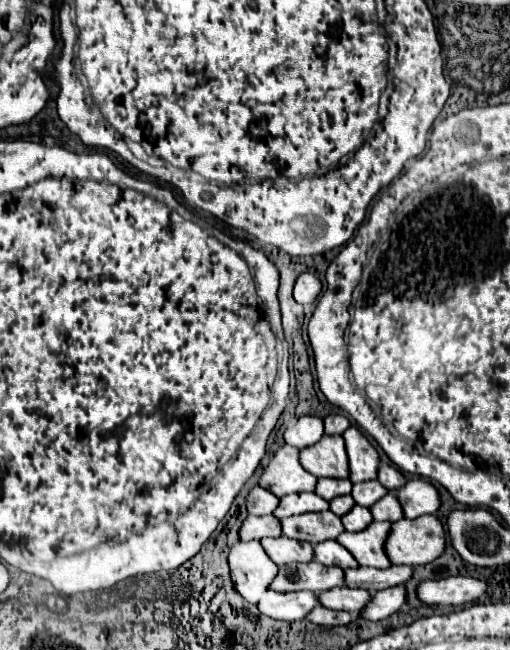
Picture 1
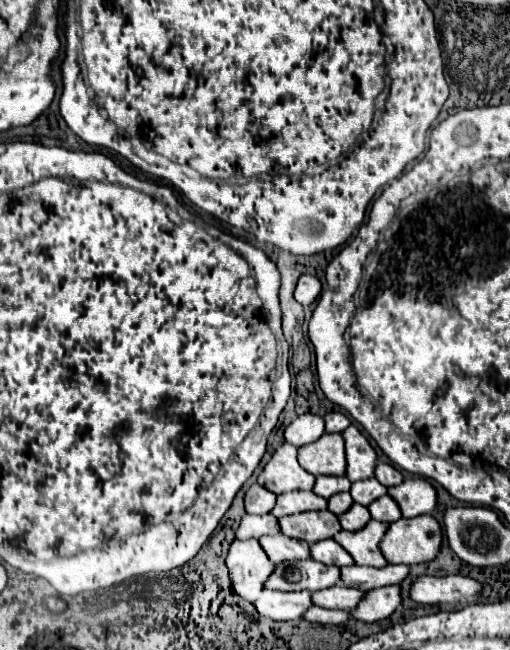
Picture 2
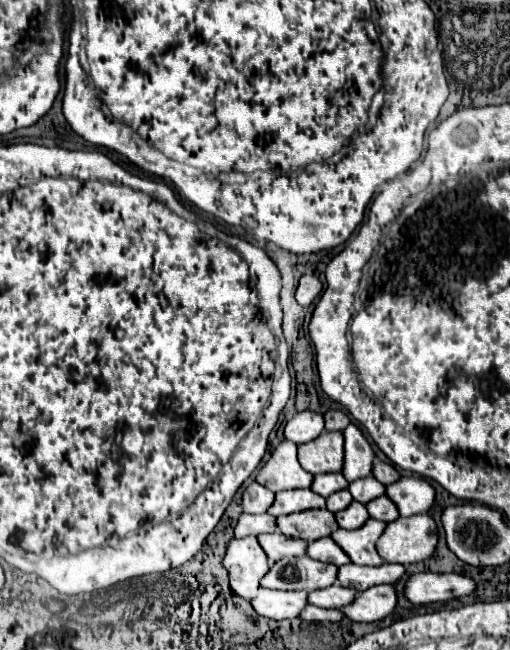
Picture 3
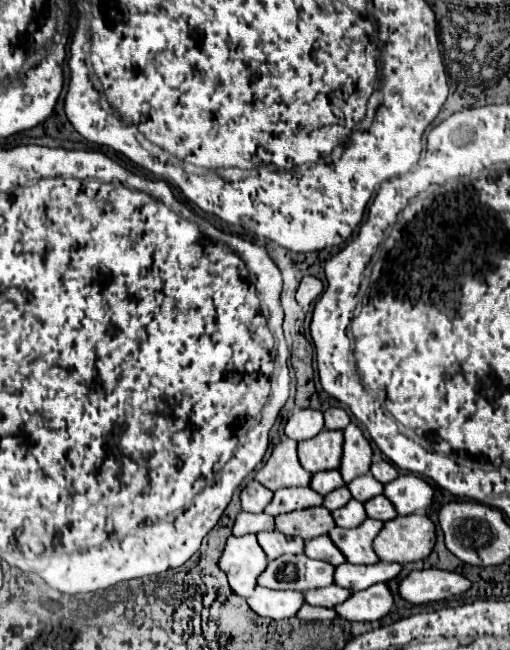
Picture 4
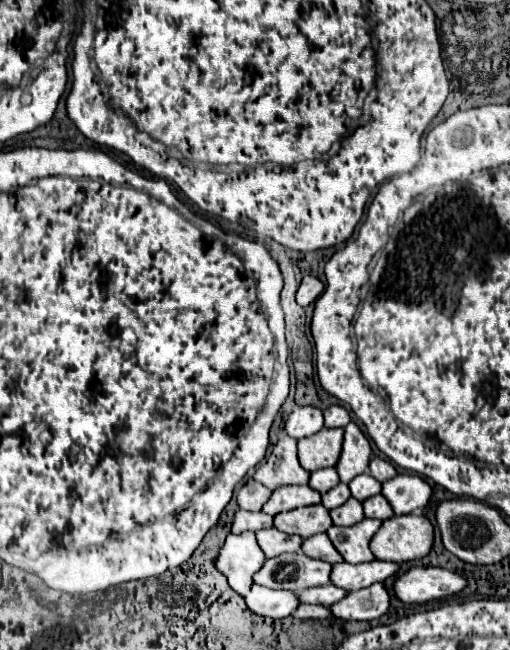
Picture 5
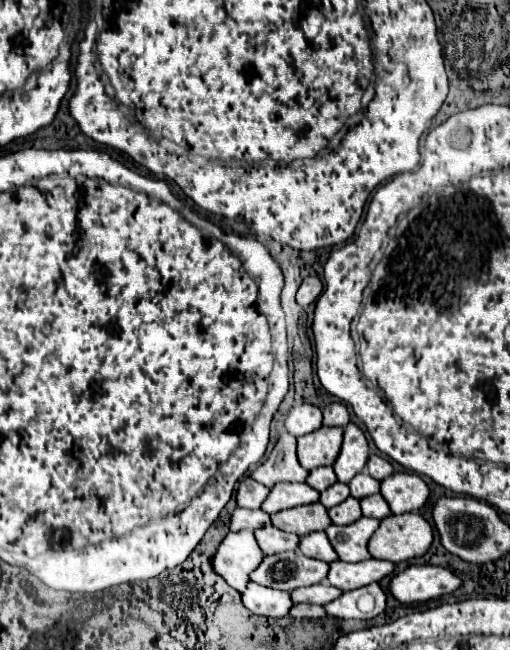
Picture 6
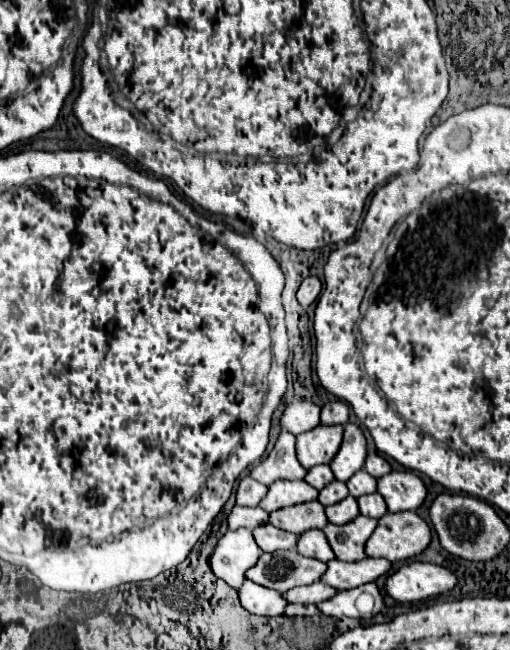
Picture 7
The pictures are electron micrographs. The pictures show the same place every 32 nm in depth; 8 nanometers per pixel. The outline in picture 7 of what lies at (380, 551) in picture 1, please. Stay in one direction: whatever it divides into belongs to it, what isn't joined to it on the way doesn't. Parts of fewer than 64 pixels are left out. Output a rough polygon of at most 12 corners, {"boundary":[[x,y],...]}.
{"boundary":[[368,516],[322,532],[336,560],[366,558],[364,544],[376,520]]}

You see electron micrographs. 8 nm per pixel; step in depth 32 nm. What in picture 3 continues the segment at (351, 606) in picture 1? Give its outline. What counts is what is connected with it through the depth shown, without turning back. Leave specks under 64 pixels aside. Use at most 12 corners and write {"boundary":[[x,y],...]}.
{"boundary":[[340,584],[308,594],[308,604],[342,608],[350,604],[356,590]]}

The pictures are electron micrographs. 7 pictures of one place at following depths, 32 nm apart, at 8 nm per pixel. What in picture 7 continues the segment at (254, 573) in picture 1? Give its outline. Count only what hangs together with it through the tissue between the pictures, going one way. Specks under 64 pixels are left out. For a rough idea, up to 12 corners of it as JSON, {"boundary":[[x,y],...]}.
{"boundary":[[248,528],[228,530],[210,556],[212,572],[240,588],[260,548]]}

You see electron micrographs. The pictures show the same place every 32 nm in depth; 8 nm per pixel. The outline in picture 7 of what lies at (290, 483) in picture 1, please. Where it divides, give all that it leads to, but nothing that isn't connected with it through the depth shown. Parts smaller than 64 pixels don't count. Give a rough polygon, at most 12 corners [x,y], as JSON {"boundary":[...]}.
{"boundary":[[282,430],[270,454],[250,470],[266,486],[302,480],[290,432]]}

